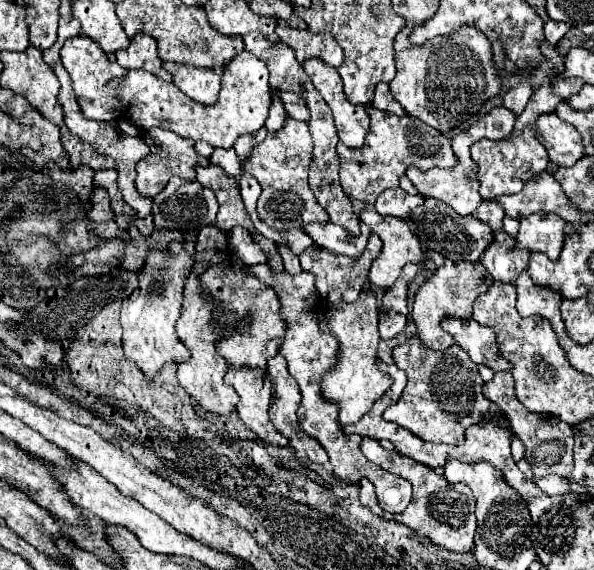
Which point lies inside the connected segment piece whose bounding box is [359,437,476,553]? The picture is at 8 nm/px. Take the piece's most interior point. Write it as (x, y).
(445, 513)

